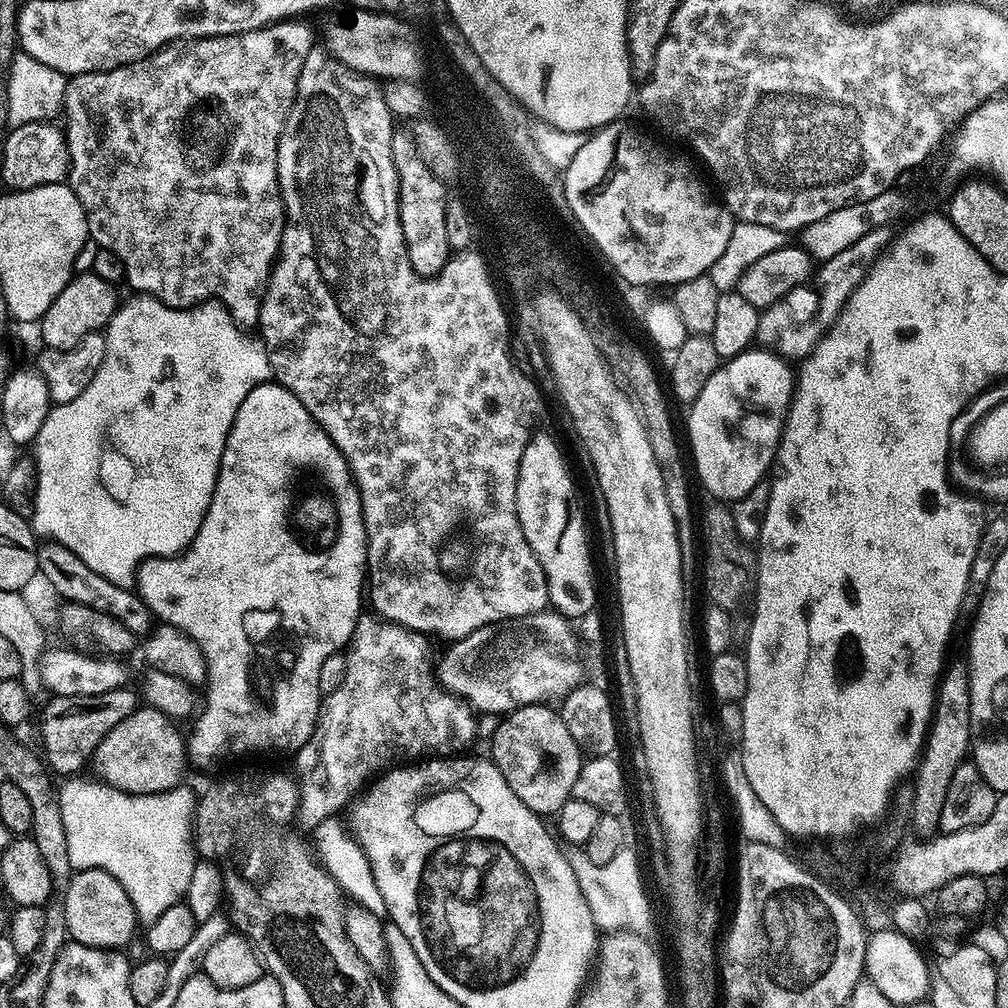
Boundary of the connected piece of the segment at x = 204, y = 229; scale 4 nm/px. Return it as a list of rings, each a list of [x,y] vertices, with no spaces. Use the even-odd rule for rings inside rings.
[[[273,22],[266,28],[259,28],[253,32],[243,32],[233,36],[205,36],[198,40],[182,40],[165,44],[164,47],[147,56],[145,60],[135,60],[133,64],[124,64],[121,68],[111,68],[105,72],[87,72],[81,76],[74,76],[68,80],[64,91],[64,107],[62,109],[62,120],[68,123],[66,127],[66,139],[68,141],[68,175],[67,183],[71,185],[78,201],[81,202],[88,223],[88,234],[93,245],[110,250],[118,254],[124,263],[124,280],[132,287],[131,291],[136,294],[153,296],[154,299],[162,301],[171,308],[190,308],[193,304],[199,304],[205,300],[219,300],[227,308],[228,313],[236,319],[241,326],[252,326],[260,318],[260,297],[268,282],[268,273],[272,271],[275,256],[280,249],[280,235],[284,230],[284,203],[280,198],[280,183],[278,182],[278,142],[284,129],[284,123],[288,117],[290,106],[296,97],[296,79],[302,70],[302,62],[306,62],[306,54],[314,47],[312,32],[300,22]]]

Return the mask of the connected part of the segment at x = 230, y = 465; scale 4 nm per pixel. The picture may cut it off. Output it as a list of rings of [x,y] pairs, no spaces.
[[[269,382],[250,390],[250,394],[242,398],[242,406],[238,406],[238,414],[230,426],[214,494],[210,498],[210,506],[202,518],[198,534],[183,552],[174,556],[143,560],[136,570],[135,591],[144,597],[153,617],[194,638],[206,662],[208,693],[204,696],[204,709],[199,709],[200,717],[196,720],[196,729],[186,736],[186,760],[191,767],[193,764],[196,768],[208,768],[219,760],[228,760],[231,756],[252,756],[255,752],[295,754],[302,746],[306,746],[310,734],[314,734],[314,726],[320,713],[322,693],[318,686],[318,670],[322,668],[322,662],[326,662],[326,658],[343,653],[351,641],[362,615],[360,600],[362,604],[367,566],[368,539],[362,518],[360,492],[356,489],[352,473],[332,439],[320,429],[306,406],[302,406],[302,402],[298,402],[298,398],[294,398],[294,394],[280,384]]]

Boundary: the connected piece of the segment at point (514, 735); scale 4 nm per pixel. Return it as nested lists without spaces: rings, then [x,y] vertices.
[[[547,703],[523,704],[514,708],[499,721],[497,730],[490,737],[490,759],[506,778],[510,790],[530,810],[541,814],[555,814],[568,801],[574,790],[574,778],[582,763],[582,750],[574,742],[566,722],[559,711]]]

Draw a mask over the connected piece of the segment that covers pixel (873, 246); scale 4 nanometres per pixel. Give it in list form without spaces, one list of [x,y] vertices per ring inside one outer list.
[[[891,227],[870,230],[870,234],[862,234],[862,238],[854,242],[854,246],[846,246],[846,250],[834,254],[834,258],[823,261],[815,269],[810,283],[798,285],[782,299],[761,311],[755,343],[761,349],[775,352],[783,360],[803,361],[804,357],[812,352],[813,345],[831,328],[841,309],[844,308],[845,301],[864,280],[870,265],[875,263],[880,252],[888,246],[893,234]]]

